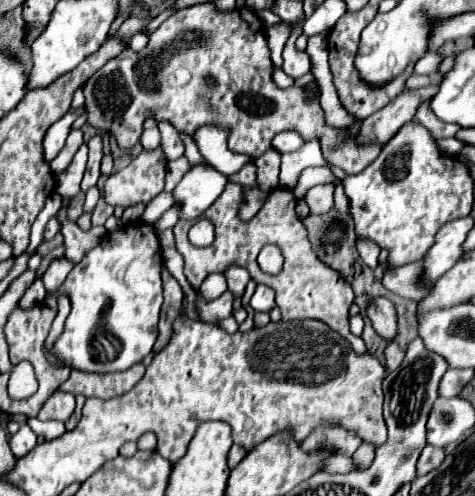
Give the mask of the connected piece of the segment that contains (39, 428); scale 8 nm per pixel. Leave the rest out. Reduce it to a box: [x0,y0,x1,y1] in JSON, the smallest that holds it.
[34,418,64,440]

